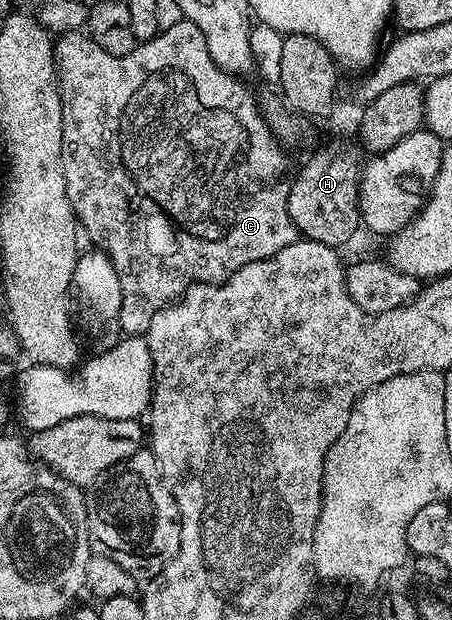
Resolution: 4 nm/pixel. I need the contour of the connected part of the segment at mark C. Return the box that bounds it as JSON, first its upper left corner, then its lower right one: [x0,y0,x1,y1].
[53,18,299,337]

